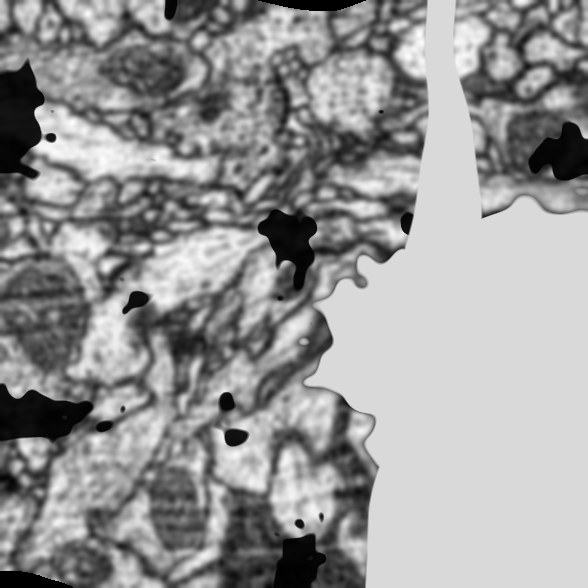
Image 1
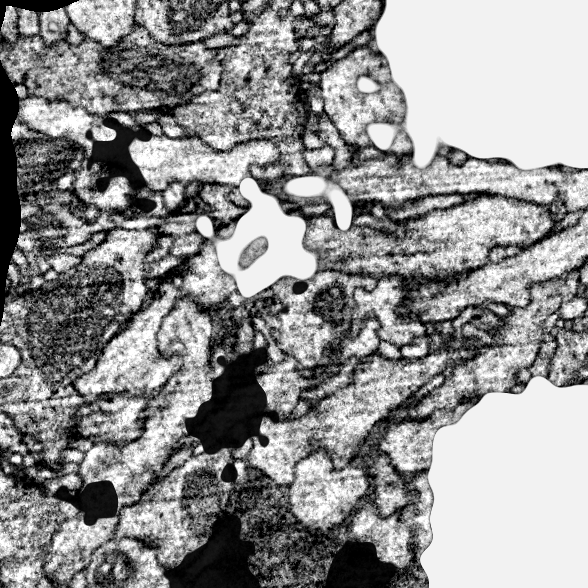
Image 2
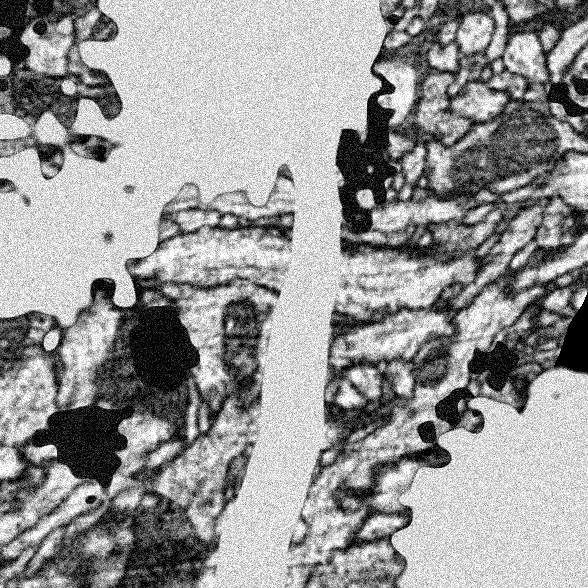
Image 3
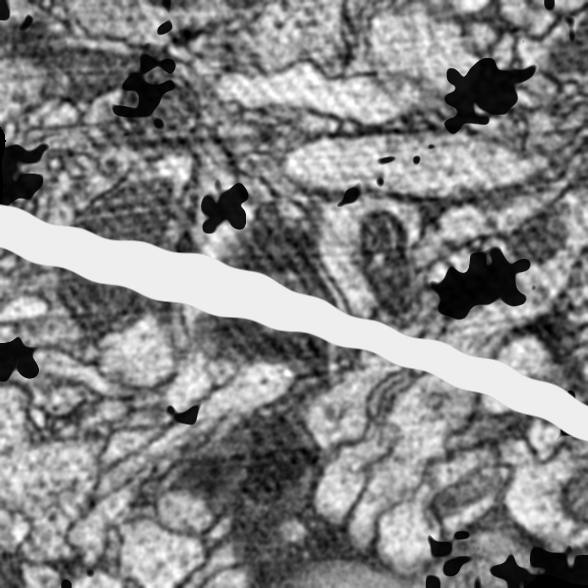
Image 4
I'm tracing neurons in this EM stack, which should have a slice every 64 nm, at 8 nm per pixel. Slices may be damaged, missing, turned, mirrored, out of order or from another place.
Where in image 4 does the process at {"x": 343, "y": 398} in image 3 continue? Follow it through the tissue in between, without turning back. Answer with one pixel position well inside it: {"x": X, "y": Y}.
{"x": 440, "y": 272}

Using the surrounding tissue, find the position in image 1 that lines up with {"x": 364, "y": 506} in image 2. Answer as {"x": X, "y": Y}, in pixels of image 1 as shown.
{"x": 341, "y": 527}

